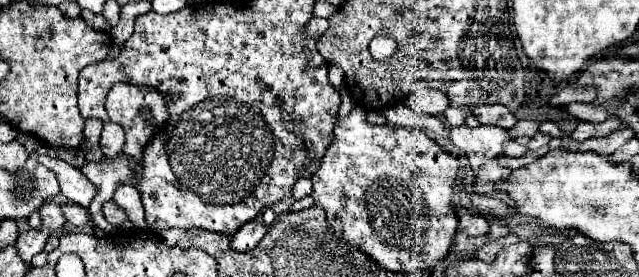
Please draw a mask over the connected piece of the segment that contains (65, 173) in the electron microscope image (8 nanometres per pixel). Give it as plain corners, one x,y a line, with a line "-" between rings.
39,156
39,162
43,166
47,166
49,170
55,172
59,186
61,186
61,194
69,200
75,202
79,206
89,206
91,198
95,196
95,192
91,190
91,182
87,182
87,178
83,176
83,172
75,170
73,166
69,166
67,162
63,162
61,158
49,158
49,156

